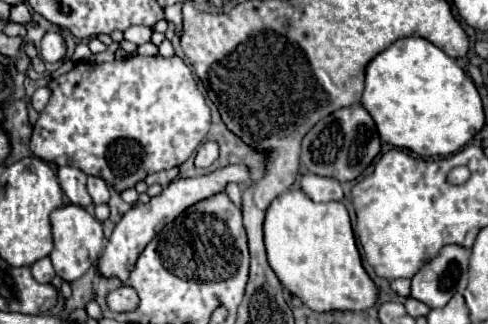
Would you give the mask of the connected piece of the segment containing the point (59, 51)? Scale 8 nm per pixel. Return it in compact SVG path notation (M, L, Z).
M53 29L53 31L45 33L45 37L41 41L41 57L43 57L43 61L57 63L57 61L61 61L65 57L65 51L67 51L65 41L63 41L59 31Z

